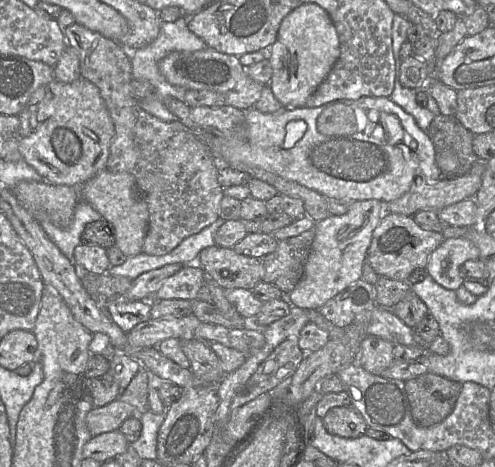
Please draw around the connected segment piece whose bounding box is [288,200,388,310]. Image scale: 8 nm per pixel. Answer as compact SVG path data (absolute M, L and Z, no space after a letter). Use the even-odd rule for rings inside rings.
M379 200L352 202L345 214L330 215L316 223L316 236L303 277L288 294L295 306L319 310L328 300L361 279L373 231L387 212L387 205Z

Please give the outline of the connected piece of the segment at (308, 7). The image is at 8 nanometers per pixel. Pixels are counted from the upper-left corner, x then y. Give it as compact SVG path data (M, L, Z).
M301 3L281 22L277 38L269 47L272 77L269 82L274 96L284 108L305 107L309 97L326 79L340 55L339 37L326 10L316 3Z

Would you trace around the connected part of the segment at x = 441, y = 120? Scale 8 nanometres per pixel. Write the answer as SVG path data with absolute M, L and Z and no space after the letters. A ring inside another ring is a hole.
M435 115L428 128L442 177L467 174L479 158L473 151L474 134L455 116Z

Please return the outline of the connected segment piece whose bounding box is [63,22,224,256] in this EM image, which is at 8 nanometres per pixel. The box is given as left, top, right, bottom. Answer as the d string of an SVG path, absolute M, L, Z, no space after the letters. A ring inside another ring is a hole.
M74 22L73 24L63 28L67 45L74 48L79 55L79 66L81 77L93 83L100 91L100 95L106 105L106 108L110 114L110 117L113 121L115 134L110 143L110 155L108 158L106 169L111 172L127 172L134 176L136 184L142 193L148 207L149 212L149 222L146 235L144 237L142 253L154 256L166 255L175 249L184 239L199 233L204 228L210 226L214 223L220 216L220 202L224 196L224 190L218 183L218 170L219 170L219 161L213 155L210 147L202 141L192 129L186 126L180 120L174 120L171 122L165 122L159 118L149 114L140 107L139 101L134 97L134 93L131 88L132 68L130 62L130 52L121 46L118 42L113 41L109 38L104 37L103 35L94 32L83 25Z

